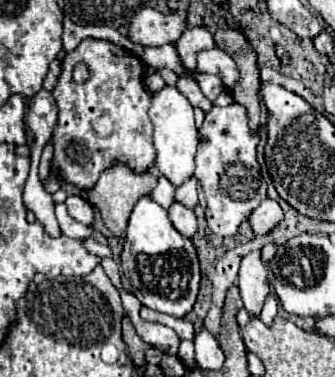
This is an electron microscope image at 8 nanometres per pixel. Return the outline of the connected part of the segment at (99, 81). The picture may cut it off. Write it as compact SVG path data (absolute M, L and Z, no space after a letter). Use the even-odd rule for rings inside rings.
M84 39L74 51L66 53L62 61L62 73L58 85L52 91L58 105L58 123L54 127L52 137L54 137L54 163L64 171L68 183L80 189L92 189L100 173L118 159L128 161L130 167L138 173L154 165L156 152L153 145L153 125L148 117L150 93L142 87L142 75L144 75L142 61L130 51L110 41ZM80 61L84 61L90 67L90 79L82 85L72 81L72 69Z

